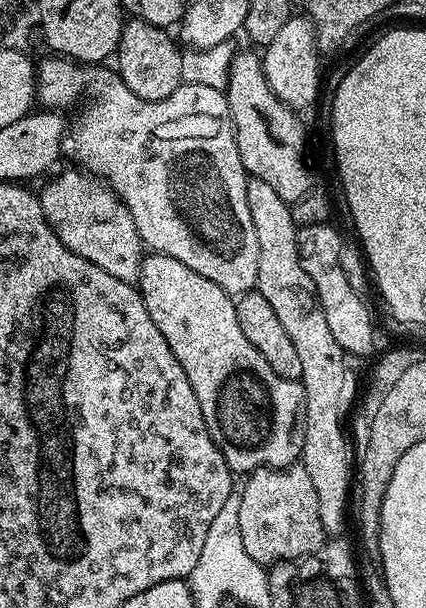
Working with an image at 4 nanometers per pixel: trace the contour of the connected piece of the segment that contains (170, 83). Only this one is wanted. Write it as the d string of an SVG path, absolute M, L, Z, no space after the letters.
M131 17L123 25L122 35L118 41L118 49L116 51L116 59L118 58L116 73L122 79L122 83L132 93L140 96L140 100L148 100L149 102L164 100L168 96L172 96L172 92L176 92L178 86L183 85L181 76L181 58L183 51L180 49L179 43L173 37L170 39L166 34L169 33L163 27L148 24L143 18Z

